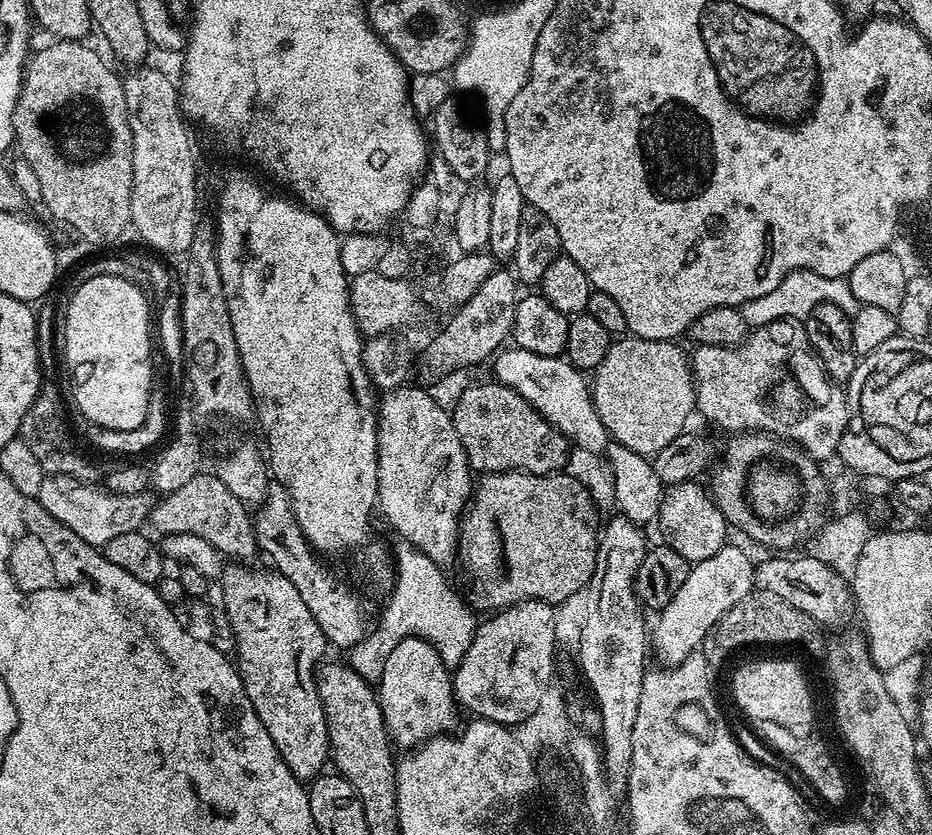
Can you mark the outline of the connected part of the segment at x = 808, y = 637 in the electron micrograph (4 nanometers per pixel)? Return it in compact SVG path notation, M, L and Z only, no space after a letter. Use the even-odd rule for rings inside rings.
M754 588L745 598L739 599L719 619L710 633L710 650L705 653L709 667L716 668L734 649L750 644L802 644L814 658L825 659L829 645L820 625L805 611L783 601L778 594Z

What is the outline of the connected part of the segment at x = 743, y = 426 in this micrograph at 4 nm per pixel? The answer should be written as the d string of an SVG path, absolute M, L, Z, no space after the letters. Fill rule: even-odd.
M783 319L770 322L768 325L753 327L745 336L743 342L735 346L710 346L709 344L701 344L693 351L690 356L692 365L692 379L696 382L696 408L708 420L713 420L720 428L733 428L733 433L740 433L743 430L759 430L762 432L771 432L773 434L783 434L787 439L797 443L806 452L811 452L817 461L824 462L828 455L837 451L840 443L840 435L844 433L844 429L848 426L848 410L850 407L849 397L844 396L844 392L839 383L830 379L828 373L824 371L823 363L815 351L809 350L808 331L799 319Z

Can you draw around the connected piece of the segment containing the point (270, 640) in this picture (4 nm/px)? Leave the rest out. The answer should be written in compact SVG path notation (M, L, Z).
M232 562L225 567L218 583L224 587L222 607L228 615L229 626L233 628L236 647L234 663L240 673L246 694L270 738L274 738L274 746L278 754L290 766L290 770L302 782L311 782L325 771L330 760L328 750L328 719L320 701L320 685L316 672L316 663L324 656L326 641L318 622L314 622L314 614L306 610L306 602L302 602L302 594L294 590L294 582L275 570L263 572L260 568L248 568L247 563Z

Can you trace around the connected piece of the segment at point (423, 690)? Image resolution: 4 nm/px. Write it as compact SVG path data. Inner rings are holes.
M408 636L394 646L378 681L378 695L384 725L397 745L416 746L427 742L451 729L448 727L456 720L458 703L453 695L453 673L444 666L434 645L423 636Z

